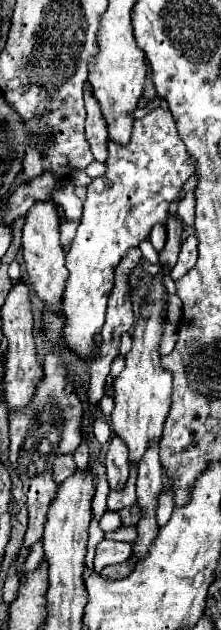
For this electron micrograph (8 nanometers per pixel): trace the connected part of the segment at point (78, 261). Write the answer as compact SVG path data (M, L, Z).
M155 108L147 116L135 120L131 142L117 146L109 140L107 172L87 186L81 224L67 252L67 288L63 294L65 346L83 362L89 360L95 348L95 336L105 324L107 298L113 290L113 272L129 248L139 246L155 224L165 226L169 204L181 202L183 186L195 170L195 160L189 156L179 138L175 118L169 110Z

